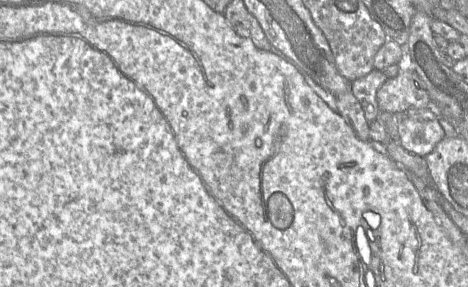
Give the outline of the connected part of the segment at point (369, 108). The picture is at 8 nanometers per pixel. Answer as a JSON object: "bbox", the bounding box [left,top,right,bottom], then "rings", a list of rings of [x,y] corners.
{"bbox":[350,69,388,123],"rings":[[[373,69],[366,76],[351,82],[350,90],[361,104],[369,123],[377,120],[380,109],[376,94],[387,79],[388,77],[381,70]]]}

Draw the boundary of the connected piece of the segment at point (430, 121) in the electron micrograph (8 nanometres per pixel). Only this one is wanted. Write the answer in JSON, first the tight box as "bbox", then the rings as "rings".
{"bbox":[394,107,445,157],"rings":[[[432,107],[409,109],[394,115],[399,143],[413,154],[421,157],[427,156],[445,137],[439,116]]]}

